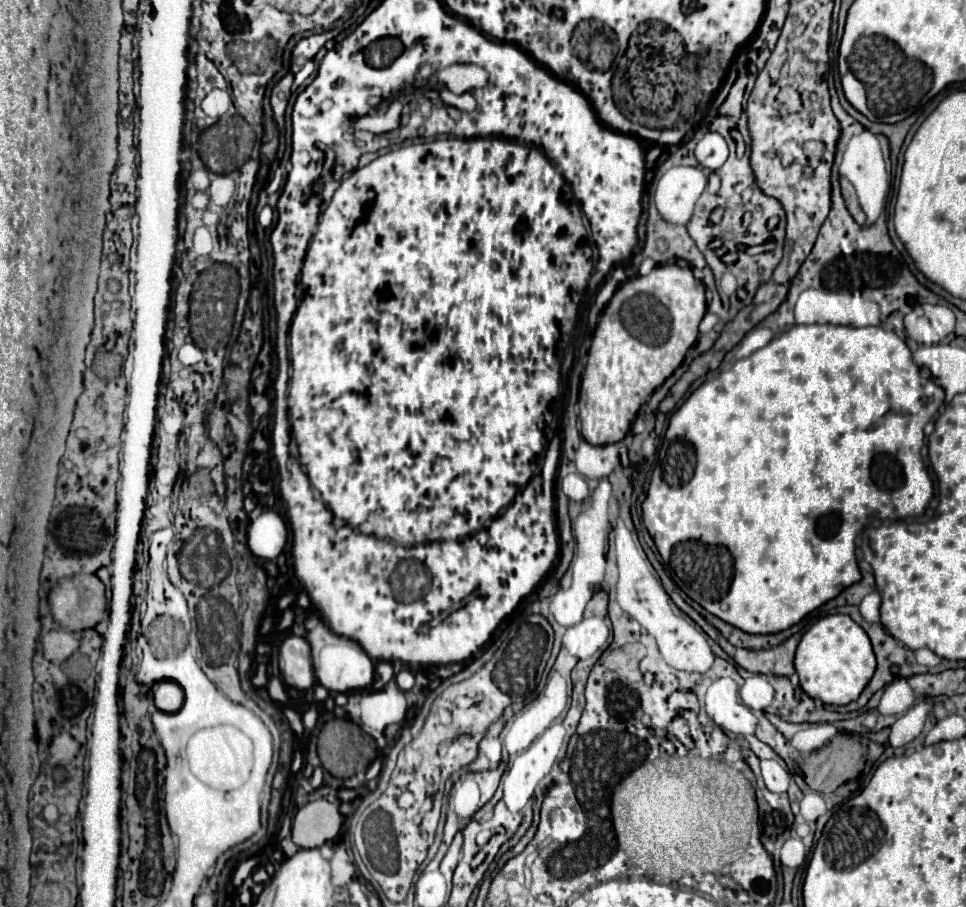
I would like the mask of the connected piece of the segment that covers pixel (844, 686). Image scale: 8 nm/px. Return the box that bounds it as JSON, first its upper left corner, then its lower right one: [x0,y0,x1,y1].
[795,614,877,706]

